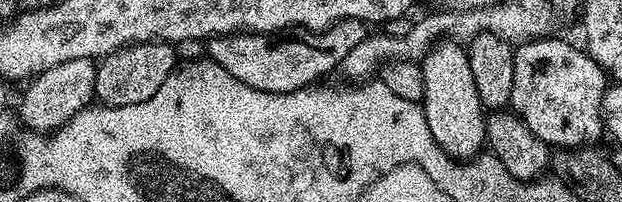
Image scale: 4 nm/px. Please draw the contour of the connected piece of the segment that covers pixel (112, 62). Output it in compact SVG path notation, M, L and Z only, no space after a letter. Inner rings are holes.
M166 42L133 43L102 57L95 69L95 100L100 105L116 108L133 106L153 98L153 94L161 90L165 78L169 78L177 67L175 52L176 49Z

